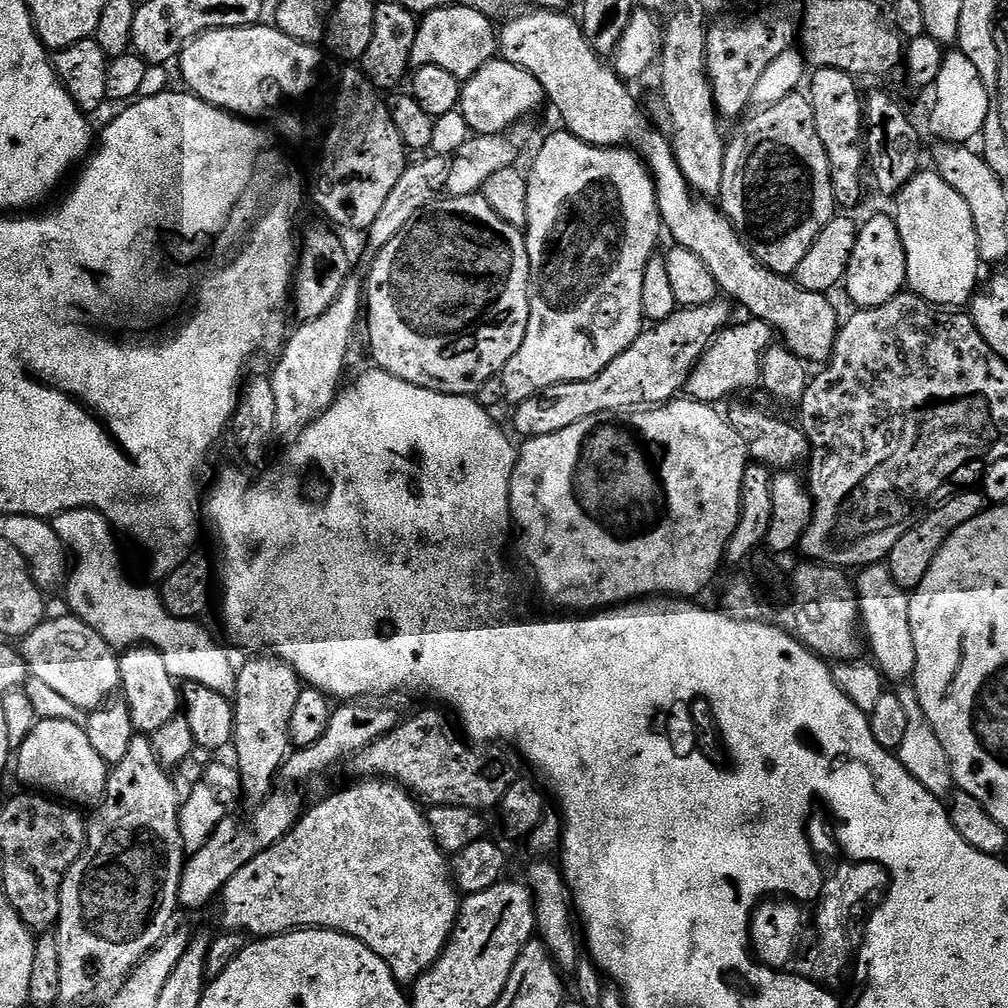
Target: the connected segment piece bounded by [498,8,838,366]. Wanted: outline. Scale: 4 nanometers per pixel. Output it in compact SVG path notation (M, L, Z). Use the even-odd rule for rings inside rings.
M537 8L524 10L511 18L505 19L498 28L498 52L506 62L526 70L526 74L534 74L542 86L547 103L556 107L563 127L574 138L596 148L618 148L627 146L635 150L640 159L648 166L652 180L656 183L656 201L660 211L661 225L672 235L671 243L678 248L690 250L714 274L717 289L729 301L741 304L748 311L747 315L753 320L761 320L772 327L773 333L782 339L783 347L789 348L798 358L802 358L809 365L824 366L832 357L832 348L836 345L838 319L836 308L828 301L829 297L823 292L808 292L796 285L795 279L779 276L770 270L756 255L751 252L744 237L732 225L725 212L721 212L715 203L701 198L688 187L686 178L672 153L672 142L667 135L655 132L648 125L646 117L640 113L640 104L632 97L632 92L627 83L620 78L611 63L605 62L590 46L586 38L581 21L572 16L567 16L564 10L549 10Z

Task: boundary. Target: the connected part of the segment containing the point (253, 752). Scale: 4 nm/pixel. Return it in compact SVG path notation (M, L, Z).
M256 654L253 660L241 663L236 675L236 695L234 697L234 734L231 747L236 748L234 767L240 774L240 792L249 800L249 805L261 804L278 784L280 769L290 755L292 739L290 738L290 717L294 705L298 702L298 694L302 681L294 669L285 660L277 660L271 654Z

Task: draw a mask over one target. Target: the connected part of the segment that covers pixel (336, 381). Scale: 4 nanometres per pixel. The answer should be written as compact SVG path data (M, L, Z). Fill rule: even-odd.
M350 278L342 286L334 306L322 314L322 318L305 320L300 329L287 337L286 343L279 353L280 361L276 369L270 373L274 390L274 406L276 407L276 435L283 438L295 438L304 429L315 422L332 404L341 391L340 379L344 376L344 368L352 345L352 334L356 330L356 322L361 321L362 309L366 304L366 288L356 278Z

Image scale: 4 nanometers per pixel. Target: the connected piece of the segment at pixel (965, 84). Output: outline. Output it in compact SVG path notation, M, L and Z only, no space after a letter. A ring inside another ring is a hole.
M959 50L947 51L934 85L935 92L936 104L932 108L928 126L937 141L967 145L983 133L992 97L986 93L982 78L970 58L966 58Z

